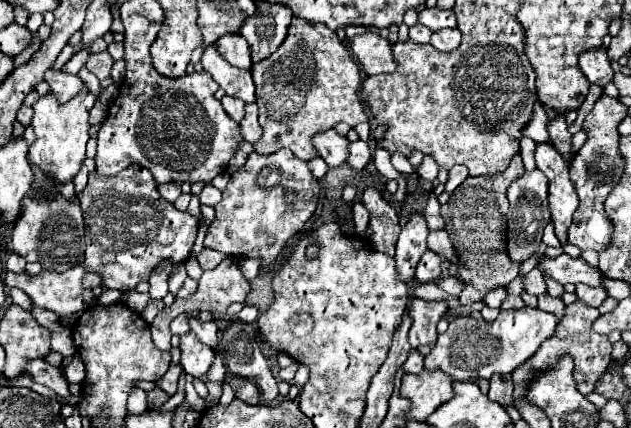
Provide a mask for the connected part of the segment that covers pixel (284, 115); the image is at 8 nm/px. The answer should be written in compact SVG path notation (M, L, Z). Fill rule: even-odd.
M294 17L286 41L266 61L252 67L252 77L256 83L258 123L262 127L262 137L252 145L258 155L272 155L286 147L298 159L310 161L316 157L310 145L314 133L328 131L340 121L350 127L370 121L366 105L358 97L362 73L350 51L326 25L306 25L306 21Z

